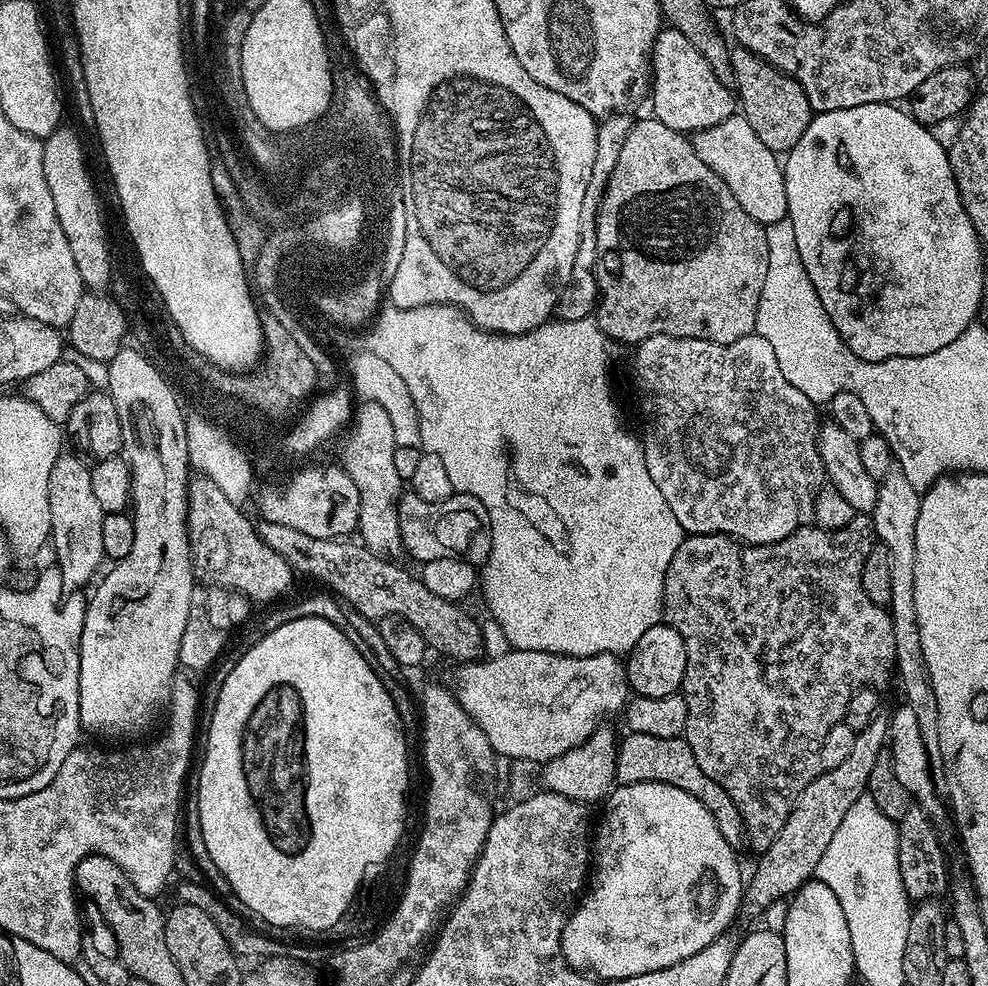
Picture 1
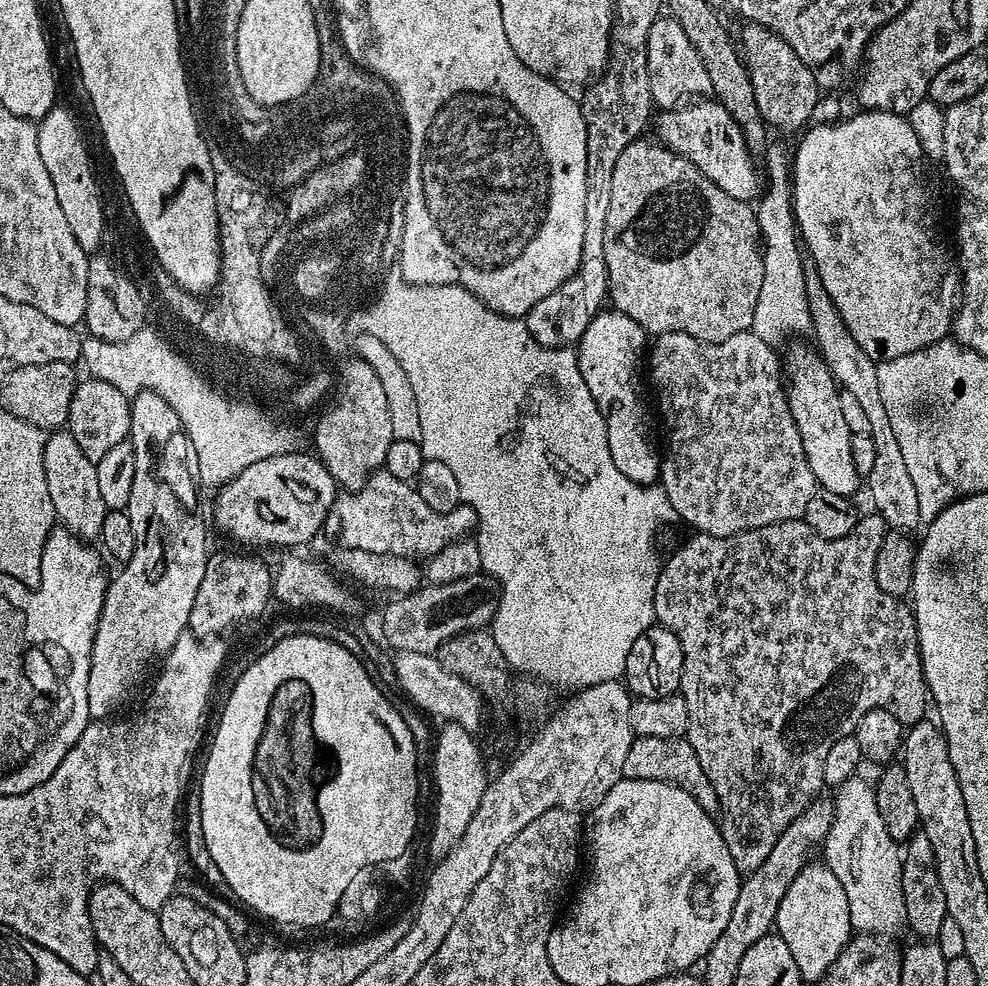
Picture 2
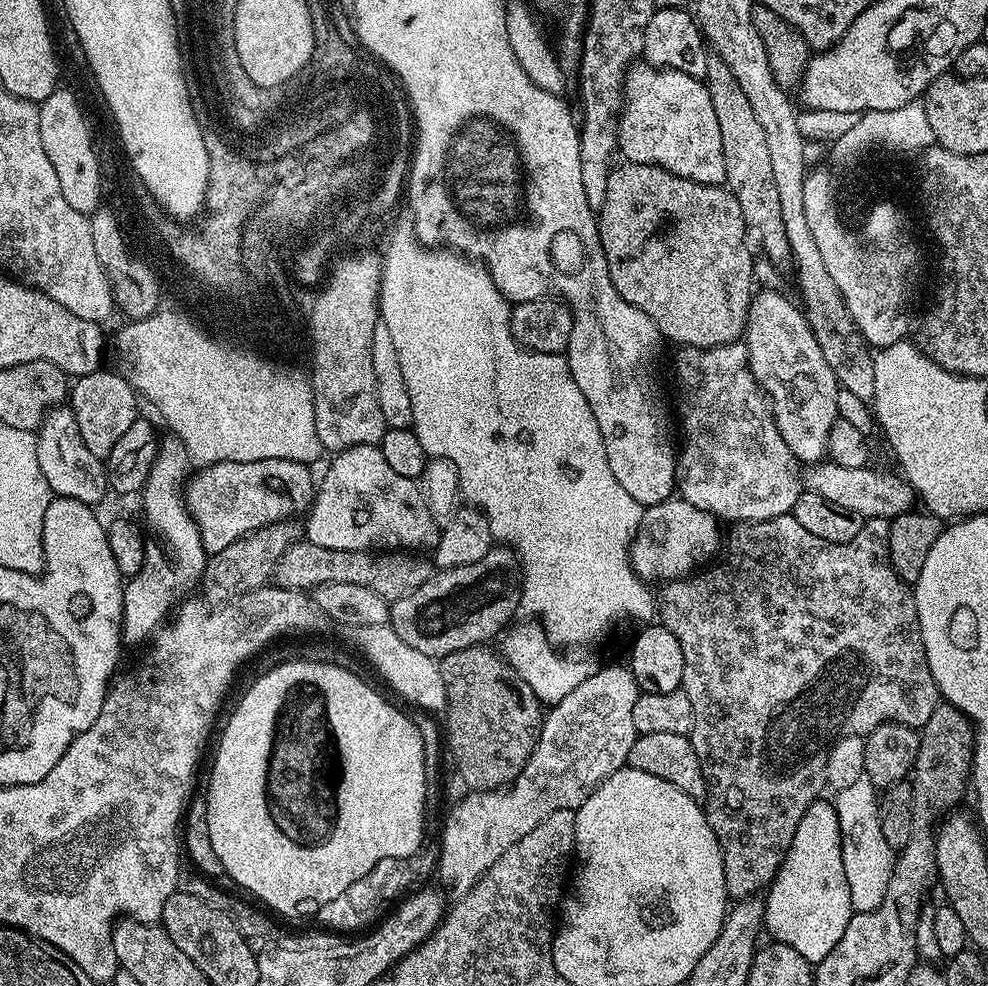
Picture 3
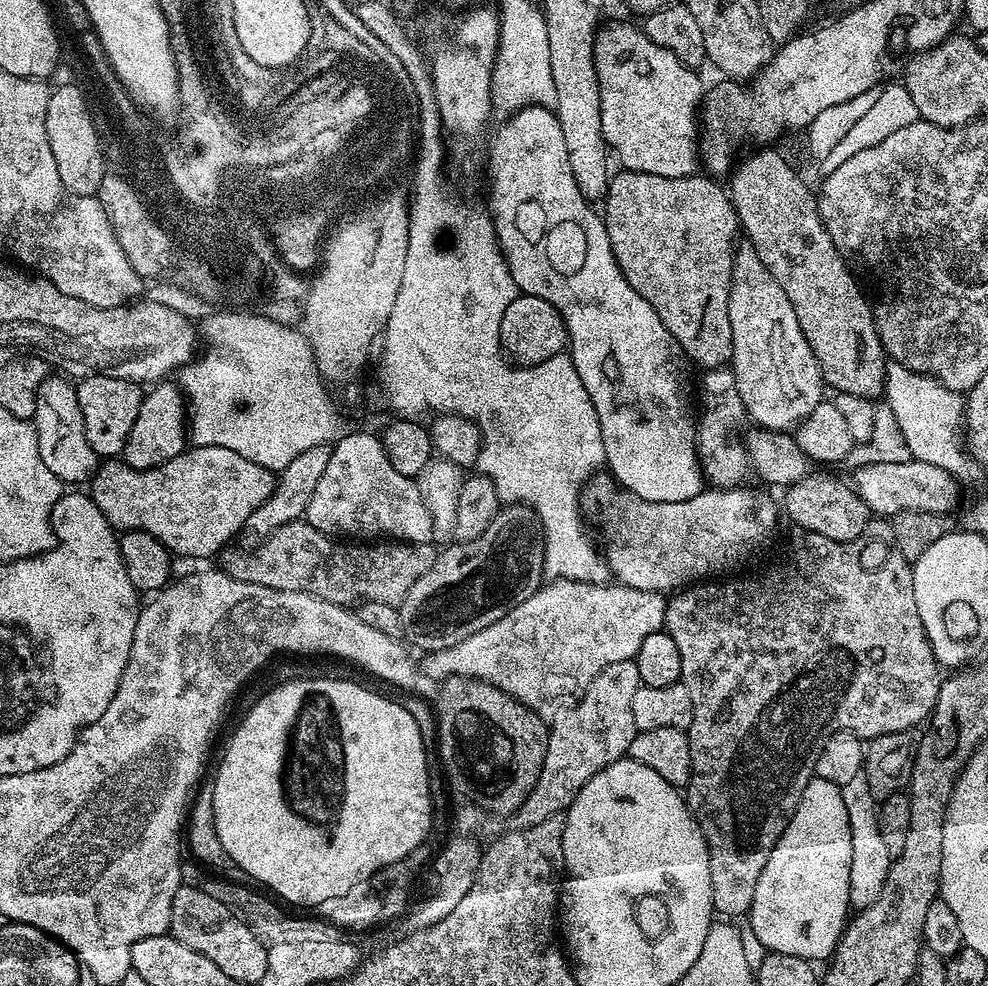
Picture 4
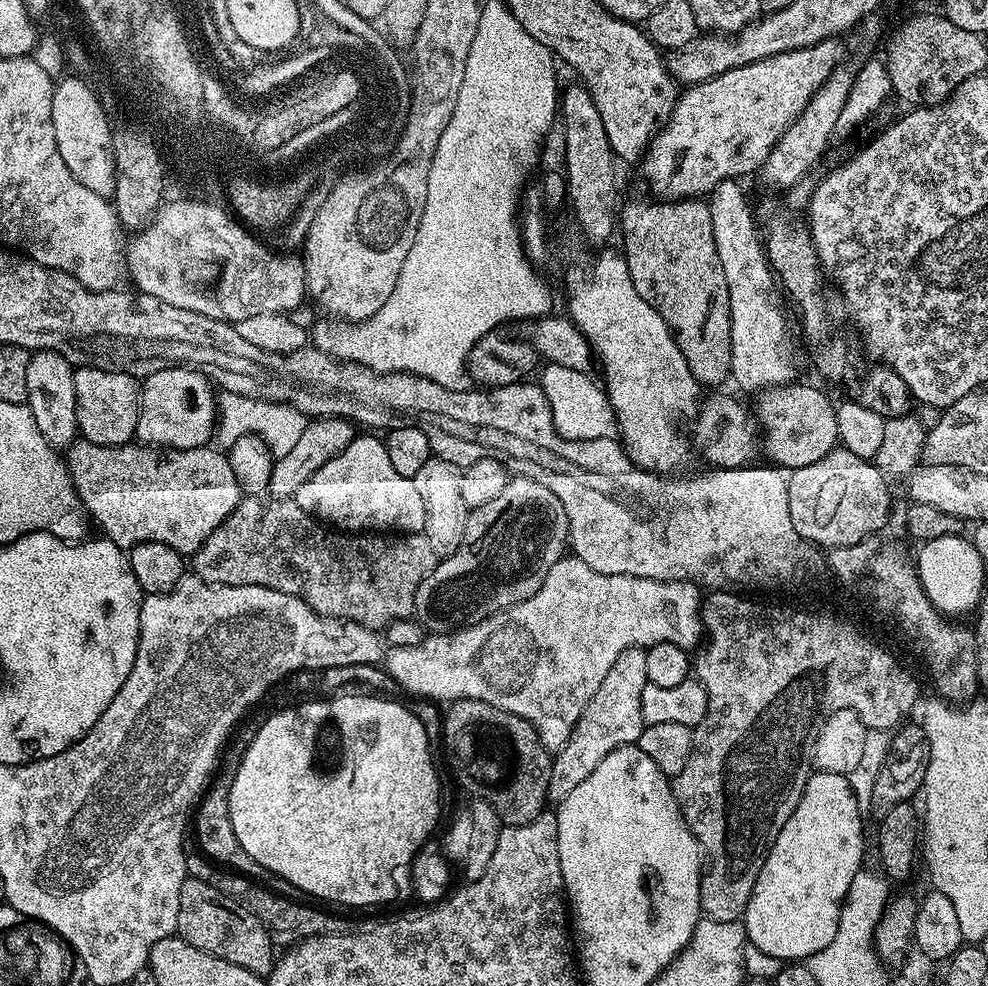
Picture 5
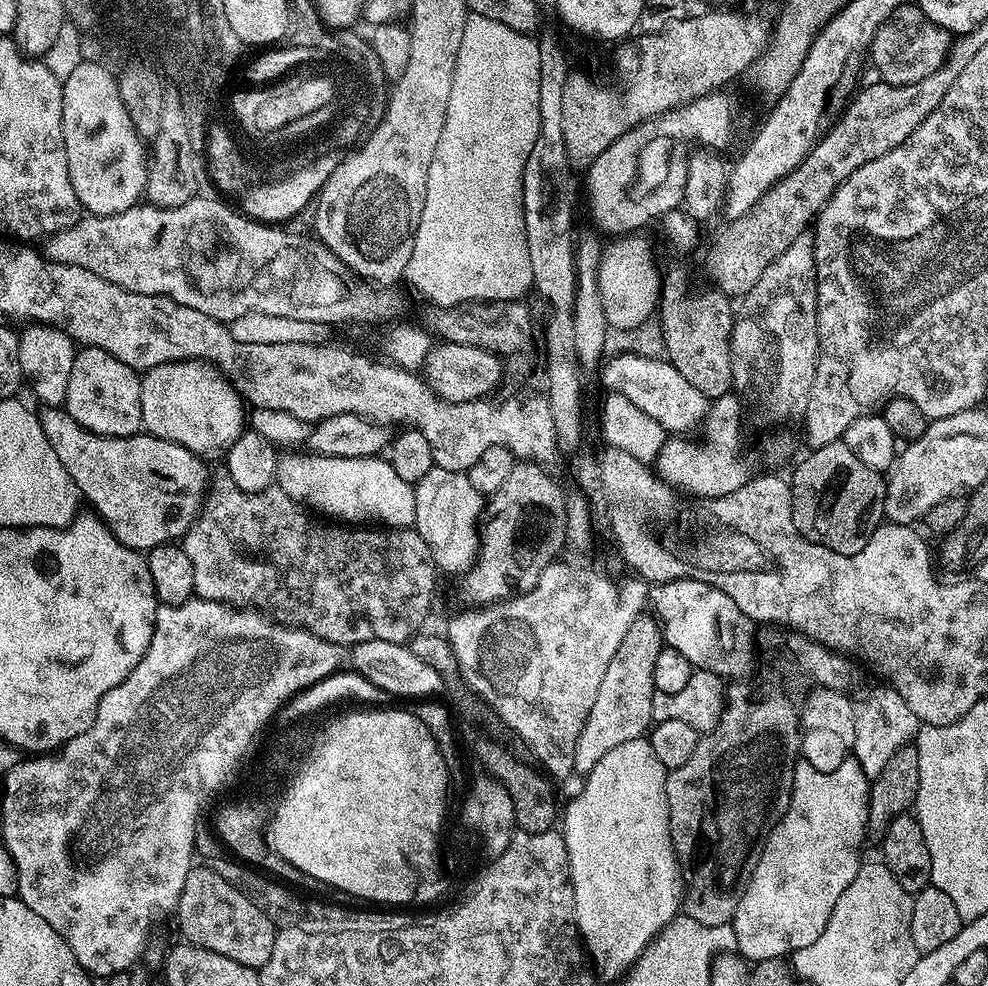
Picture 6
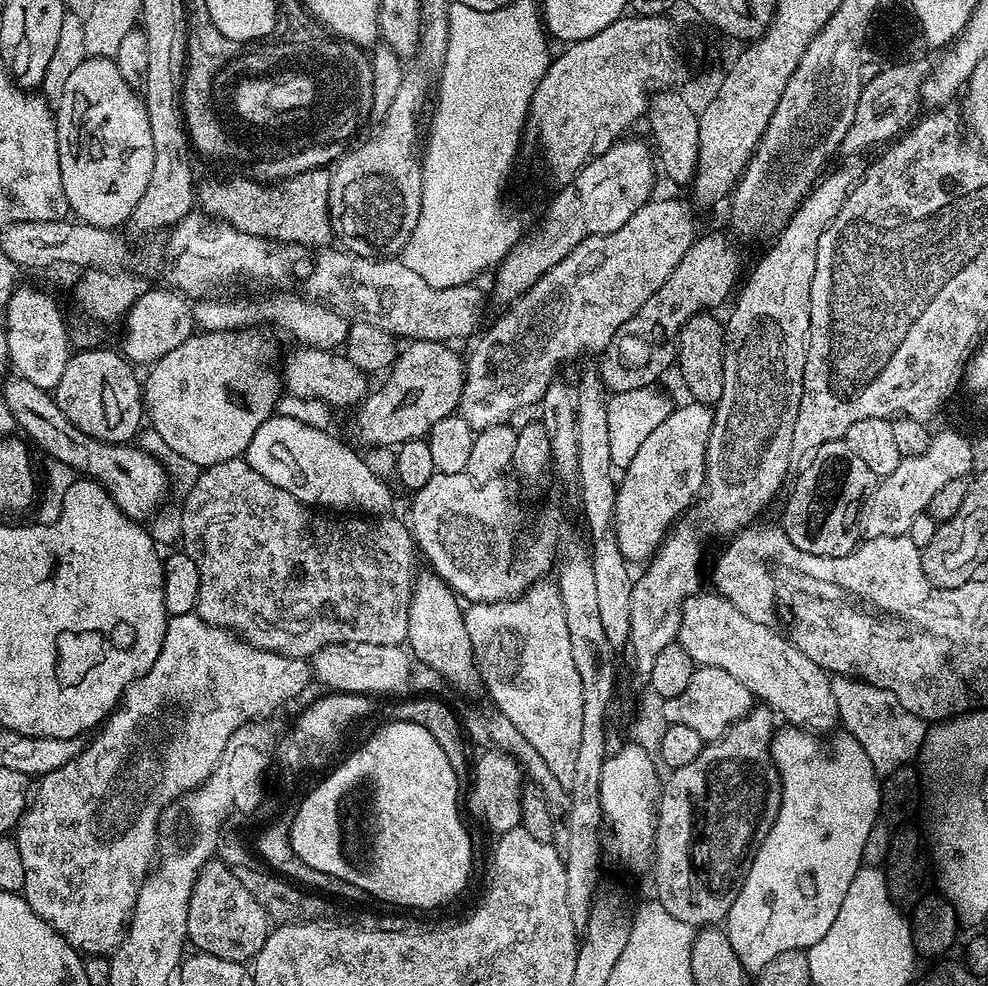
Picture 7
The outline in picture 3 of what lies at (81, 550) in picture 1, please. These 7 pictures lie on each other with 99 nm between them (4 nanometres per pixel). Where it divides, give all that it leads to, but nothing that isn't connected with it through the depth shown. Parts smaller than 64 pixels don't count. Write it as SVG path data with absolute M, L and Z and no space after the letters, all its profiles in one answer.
M71 407L51 408L44 416L35 437L38 466L42 466L42 478L46 478L52 493L93 506L99 505L104 495L109 495L105 461L86 450L86 442L82 442L82 434L78 434L78 418L74 418Z

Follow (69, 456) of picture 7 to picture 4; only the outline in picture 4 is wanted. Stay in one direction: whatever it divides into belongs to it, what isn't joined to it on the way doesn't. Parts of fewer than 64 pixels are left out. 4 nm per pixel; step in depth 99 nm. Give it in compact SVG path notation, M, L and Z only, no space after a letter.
M202 445L189 447L157 468L130 468L123 462L101 463L90 481L90 487L92 500L113 529L154 534L154 538L161 540L177 557L193 556L196 560L204 560L214 555L235 532L237 535L243 529L246 518L250 518L250 514L254 514L254 510L270 498L276 488L276 476L272 470L234 450Z

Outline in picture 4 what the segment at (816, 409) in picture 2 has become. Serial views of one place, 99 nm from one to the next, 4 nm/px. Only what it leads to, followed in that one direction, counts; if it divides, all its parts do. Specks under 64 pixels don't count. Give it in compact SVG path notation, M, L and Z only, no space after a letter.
M748 242L737 247L732 258L732 290L730 292L730 328L732 330L732 359L730 367L736 375L738 390L744 409L749 417L757 421L757 425L770 432L791 433L801 425L815 408L826 400L824 375L814 356L806 334L798 322L798 314L794 314L794 306L790 306L790 298L786 298L786 290L778 286L774 274L766 270L762 258Z

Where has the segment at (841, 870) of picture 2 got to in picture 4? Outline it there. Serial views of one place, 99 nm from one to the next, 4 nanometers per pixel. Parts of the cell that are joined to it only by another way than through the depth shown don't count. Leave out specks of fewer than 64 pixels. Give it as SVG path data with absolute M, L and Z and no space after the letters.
M858 775L850 778L850 782L842 785L842 802L846 802L846 814L850 818L850 836L853 843L854 858L850 858L850 898L849 905L853 909L859 910L870 906L882 894L882 886L886 886L886 874L890 870L894 857L890 850L886 850L882 830L878 830L878 801L874 794L870 794L868 779L864 775Z

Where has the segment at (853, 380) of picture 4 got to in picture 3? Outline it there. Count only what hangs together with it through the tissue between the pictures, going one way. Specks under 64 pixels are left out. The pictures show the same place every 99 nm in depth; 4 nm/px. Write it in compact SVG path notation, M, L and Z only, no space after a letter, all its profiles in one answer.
M715 54L709 55L706 74L702 78L708 93L710 102L714 106L714 115L718 118L718 126L722 130L722 158L726 162L726 187L729 192L738 198L738 206L742 206L742 218L749 229L756 231L756 236L760 239L760 244L764 247L764 252L773 265L789 263L791 248L787 244L786 234L783 230L782 210L779 209L778 190L775 188L773 167L770 166L769 148L766 147L765 133L761 123L758 122L757 115L754 114L753 107L750 106L749 99L742 88L738 86L738 81L731 73L730 67Z

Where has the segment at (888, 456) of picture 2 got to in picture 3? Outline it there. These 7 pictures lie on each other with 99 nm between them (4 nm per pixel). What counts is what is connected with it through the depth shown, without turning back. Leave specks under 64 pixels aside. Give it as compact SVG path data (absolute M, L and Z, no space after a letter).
M803 218L783 219L783 230L786 234L787 244L791 248L792 266L796 268L798 288L800 290L800 306L807 324L814 334L826 362L834 370L837 383L841 388L849 390L860 400L871 403L875 399L873 370L875 368L871 355L866 354L867 349L863 346L859 335L851 332L847 326L848 311L838 294L837 286L823 265L821 250L815 245L814 236L810 226Z

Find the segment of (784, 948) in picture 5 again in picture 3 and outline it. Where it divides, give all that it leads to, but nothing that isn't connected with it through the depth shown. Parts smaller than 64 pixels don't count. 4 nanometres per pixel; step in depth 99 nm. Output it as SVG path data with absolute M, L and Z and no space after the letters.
M821 798L811 804L802 814L802 822L798 822L798 830L794 830L794 838L788 847L784 861L772 883L766 889L764 902L764 928L771 939L778 944L790 946L790 950L798 950L802 958L815 966L838 946L838 938L846 931L846 926L852 917L852 903L850 902L850 886L846 886L846 869L842 866L842 842L840 841L840 827L835 803L826 802Z

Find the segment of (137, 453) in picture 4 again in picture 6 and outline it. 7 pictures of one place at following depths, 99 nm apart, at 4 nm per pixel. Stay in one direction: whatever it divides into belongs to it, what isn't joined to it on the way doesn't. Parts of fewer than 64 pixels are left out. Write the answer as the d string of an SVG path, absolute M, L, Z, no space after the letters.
M175 360L169 364L149 368L143 373L140 393L143 427L153 436L186 446L186 450L190 450L205 461L219 461L226 457L234 442L246 429L246 402L236 393L236 387L229 382L228 377L215 364L209 364L206 360Z

